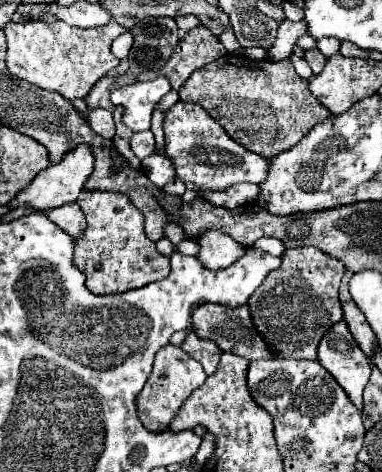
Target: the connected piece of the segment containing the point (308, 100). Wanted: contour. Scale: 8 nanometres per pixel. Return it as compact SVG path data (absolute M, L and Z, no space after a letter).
M226 54L218 60L206 64L198 72L192 72L192 76L186 80L186 84L180 90L180 100L184 102L198 102L202 108L218 122L222 128L242 146L248 150L262 154L264 158L274 158L284 150L290 150L296 146L302 136L310 132L310 128L330 116L330 112L310 94L308 82L302 80L292 66L292 60L250 60L242 54Z

